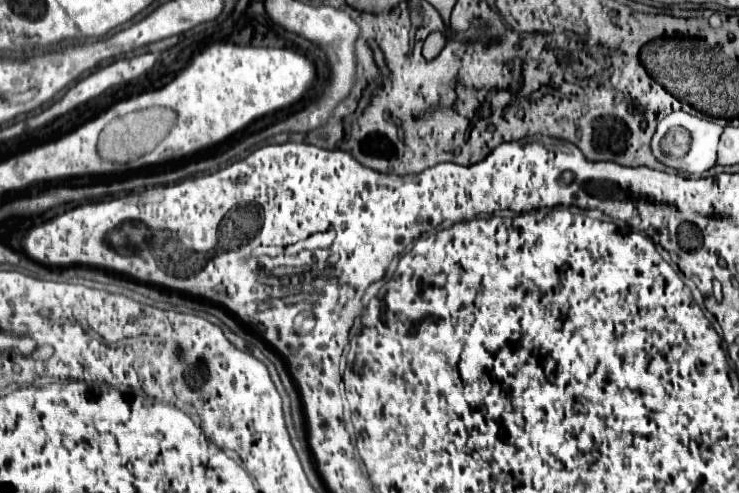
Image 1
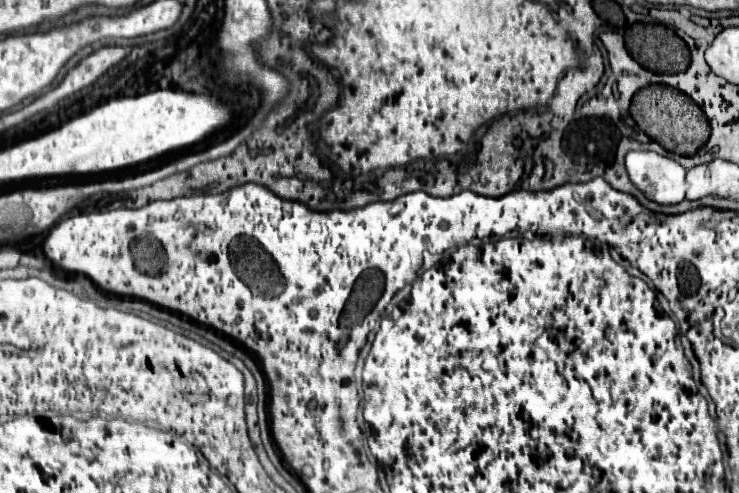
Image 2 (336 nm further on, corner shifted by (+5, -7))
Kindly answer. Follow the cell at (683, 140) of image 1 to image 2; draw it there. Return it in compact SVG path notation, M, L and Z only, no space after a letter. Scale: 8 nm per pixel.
M630 150L626 154L630 180L660 204L678 204L686 196L686 168L674 158L652 150Z

